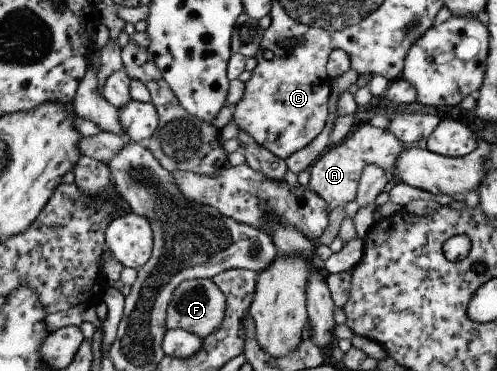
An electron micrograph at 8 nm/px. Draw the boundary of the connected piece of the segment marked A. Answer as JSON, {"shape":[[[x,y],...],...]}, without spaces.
{"shape":[[[362,124],[361,128],[354,131],[348,138],[336,140],[334,146],[330,146],[328,150],[320,156],[309,169],[310,179],[306,188],[315,191],[326,201],[329,209],[335,207],[345,207],[347,203],[354,202],[358,192],[357,184],[360,181],[363,169],[370,164],[376,164],[381,167],[386,175],[390,175],[391,183],[400,182],[395,177],[393,171],[396,158],[404,148],[407,148],[404,142],[401,142],[392,132],[386,128],[375,128],[370,124]]]}

